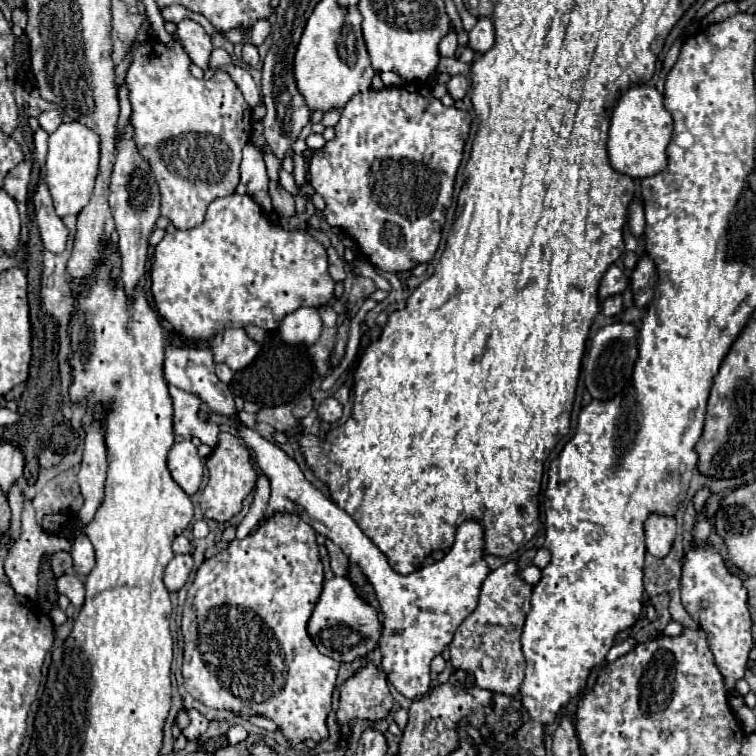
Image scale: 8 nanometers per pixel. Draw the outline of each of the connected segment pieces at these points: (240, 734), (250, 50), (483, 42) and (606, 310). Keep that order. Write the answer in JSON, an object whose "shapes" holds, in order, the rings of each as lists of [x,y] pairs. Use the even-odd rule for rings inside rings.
{"shapes":[[[[234,725],[230,731],[228,731],[228,741],[230,745],[238,745],[242,741],[248,739],[248,731],[242,727],[242,725]]],[[[244,45],[242,47],[242,61],[246,63],[246,65],[258,65],[258,61],[260,61],[260,57],[258,57],[258,49],[256,49],[256,45]]],[[[478,17],[476,27],[468,33],[468,47],[476,53],[486,53],[494,45],[494,25],[488,17]]],[[[612,295],[602,303],[602,313],[608,317],[616,317],[622,313],[622,295]]]]}

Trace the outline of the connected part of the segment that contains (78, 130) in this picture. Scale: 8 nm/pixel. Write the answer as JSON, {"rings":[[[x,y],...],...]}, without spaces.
{"rings":[[[78,121],[62,123],[54,133],[50,133],[48,157],[44,165],[44,181],[50,189],[54,209],[60,217],[78,215],[86,207],[98,173],[98,155],[100,155],[98,135]]]}

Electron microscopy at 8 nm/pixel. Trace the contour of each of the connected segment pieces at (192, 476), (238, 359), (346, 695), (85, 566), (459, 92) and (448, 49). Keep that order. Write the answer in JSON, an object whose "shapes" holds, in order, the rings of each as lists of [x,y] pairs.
{"shapes":[[[[190,439],[174,443],[172,449],[168,451],[166,463],[172,479],[182,487],[186,495],[192,495],[198,491],[202,473],[204,473],[204,463],[198,457],[196,445]]],[[[226,329],[218,333],[210,347],[214,351],[214,361],[226,363],[232,371],[242,371],[248,367],[262,349],[262,345],[250,339],[244,329]]],[[[374,665],[360,667],[344,685],[340,693],[338,721],[342,723],[342,733],[350,731],[354,717],[362,719],[380,719],[386,717],[392,709],[390,689],[386,675]]],[[[78,535],[74,539],[72,559],[74,559],[74,569],[80,577],[86,577],[92,571],[96,559],[94,559],[94,547],[86,535]]],[[[454,75],[450,81],[448,81],[448,93],[458,101],[466,95],[468,91],[468,79],[464,75]]],[[[450,29],[448,35],[442,37],[442,43],[438,43],[438,51],[442,57],[454,57],[458,49],[458,41],[456,41],[456,31]]]]}

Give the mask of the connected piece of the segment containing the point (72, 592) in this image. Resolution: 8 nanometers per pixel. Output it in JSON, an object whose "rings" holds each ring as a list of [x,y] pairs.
{"rings":[[[76,575],[58,577],[56,589],[58,589],[58,593],[64,593],[76,607],[80,607],[84,603],[84,583]]]}

